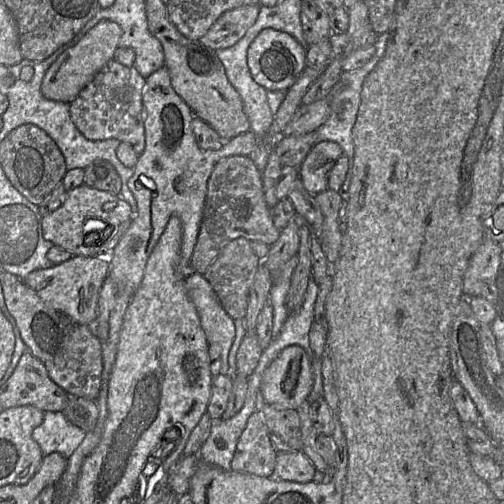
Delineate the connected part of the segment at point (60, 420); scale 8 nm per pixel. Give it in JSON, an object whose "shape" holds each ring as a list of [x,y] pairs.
{"shape":[[[44,411],[43,422],[33,430],[32,437],[44,455],[59,452],[69,459],[86,434],[72,424],[62,411]]]}

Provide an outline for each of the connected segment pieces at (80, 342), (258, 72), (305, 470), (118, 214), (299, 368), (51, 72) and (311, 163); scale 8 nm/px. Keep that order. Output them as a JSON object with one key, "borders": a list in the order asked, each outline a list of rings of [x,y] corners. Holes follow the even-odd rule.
{"borders":[[[[75,325],[59,353],[44,364],[51,379],[68,394],[88,400],[98,398],[102,383],[103,355],[92,325]]],[[[271,28],[263,29],[250,44],[247,64],[253,80],[267,91],[286,91],[305,68],[306,49],[291,35]]],[[[302,451],[278,452],[274,469],[275,478],[308,483],[315,480],[316,469]]],[[[82,184],[67,191],[61,206],[42,217],[43,237],[45,240],[52,242],[53,245],[70,252],[72,256],[95,257],[99,251],[96,243],[100,243],[98,239],[100,233],[106,229],[106,226],[114,230],[120,224],[129,220],[131,212],[130,205],[119,196]],[[90,219],[102,221],[105,228],[99,233],[85,233],[83,226]]],[[[298,345],[288,346],[263,372],[260,383],[260,398],[275,408],[297,411],[298,407],[308,399],[313,383],[311,362],[306,351]]],[[[101,20],[83,37],[75,37],[68,44],[62,46],[63,51],[48,67],[43,77],[42,95],[49,100],[71,103],[95,75],[114,59],[122,33],[122,29],[115,22]]],[[[321,141],[311,147],[298,168],[298,177],[310,195],[327,189],[328,172],[342,155],[341,147],[332,141]]]]}

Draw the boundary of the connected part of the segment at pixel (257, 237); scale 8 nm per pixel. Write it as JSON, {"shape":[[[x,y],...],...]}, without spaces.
{"shape":[[[230,156],[217,162],[207,184],[203,218],[190,259],[190,273],[203,275],[223,247],[237,238],[272,245],[280,230],[274,226],[270,210],[264,199],[261,172],[250,157]]]}

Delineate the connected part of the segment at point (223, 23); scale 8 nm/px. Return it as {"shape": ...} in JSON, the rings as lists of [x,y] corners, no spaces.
{"shape":[[[244,5],[224,12],[198,41],[214,51],[233,46],[255,23],[260,6]]]}

